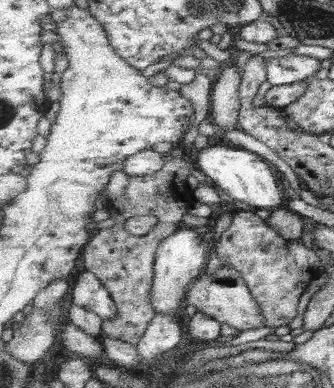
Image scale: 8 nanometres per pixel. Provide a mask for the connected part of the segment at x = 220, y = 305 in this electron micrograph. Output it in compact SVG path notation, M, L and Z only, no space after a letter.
M227 265L210 275L204 273L200 275L193 283L190 283L183 299L185 304L193 305L197 311L239 329L239 331L259 329L259 327L266 325L266 317L262 314L262 307L254 298L246 279L240 271Z

